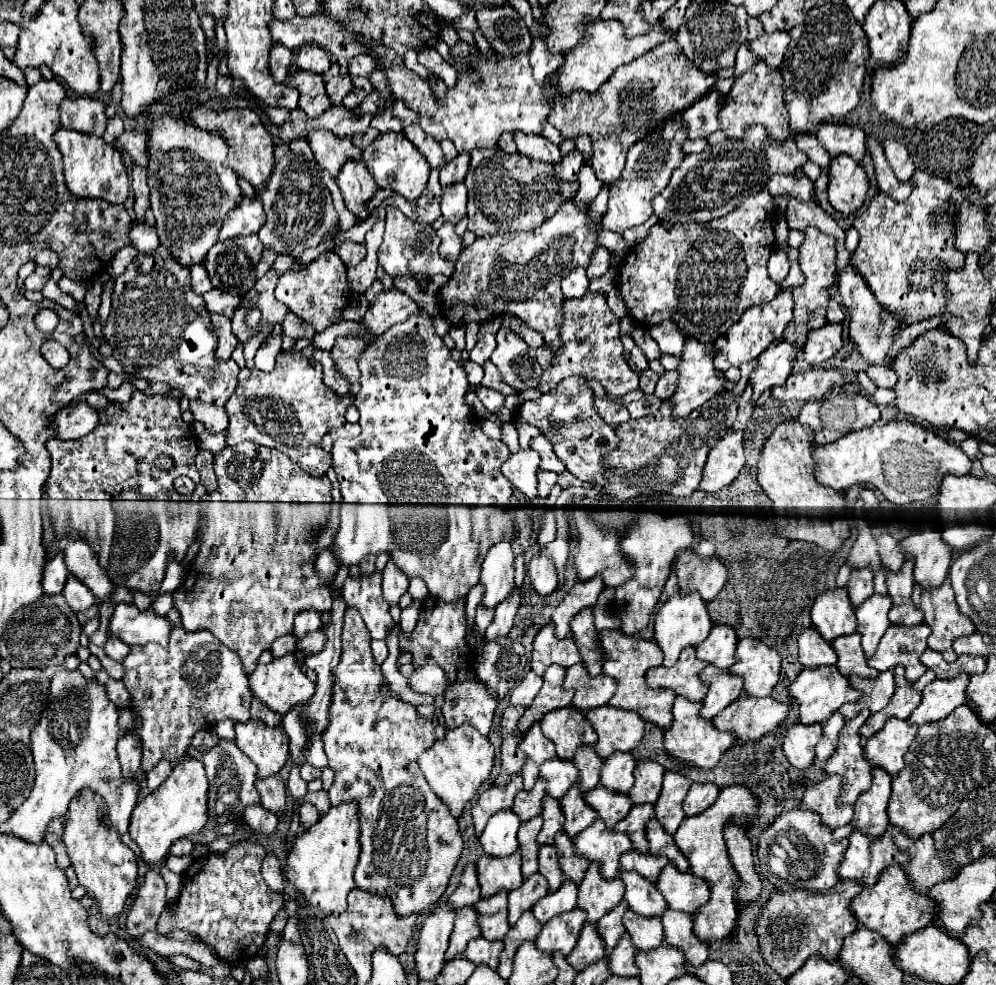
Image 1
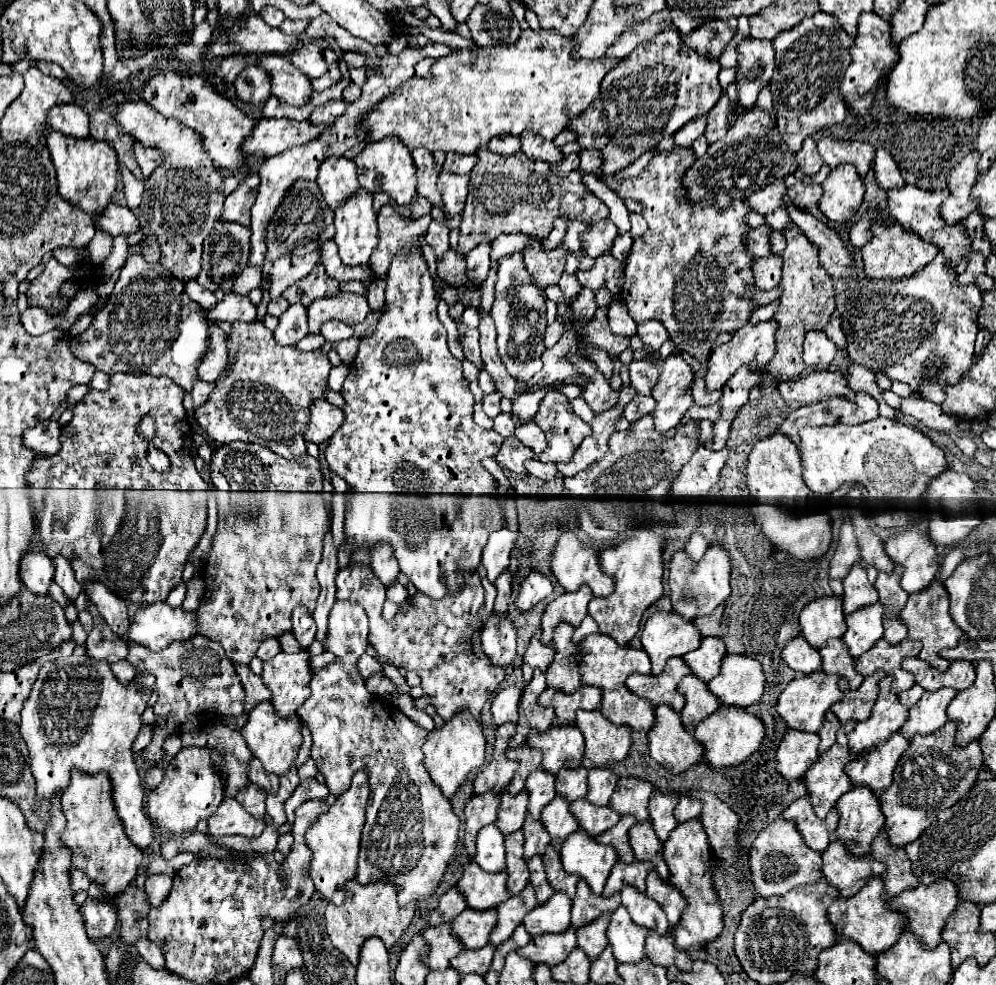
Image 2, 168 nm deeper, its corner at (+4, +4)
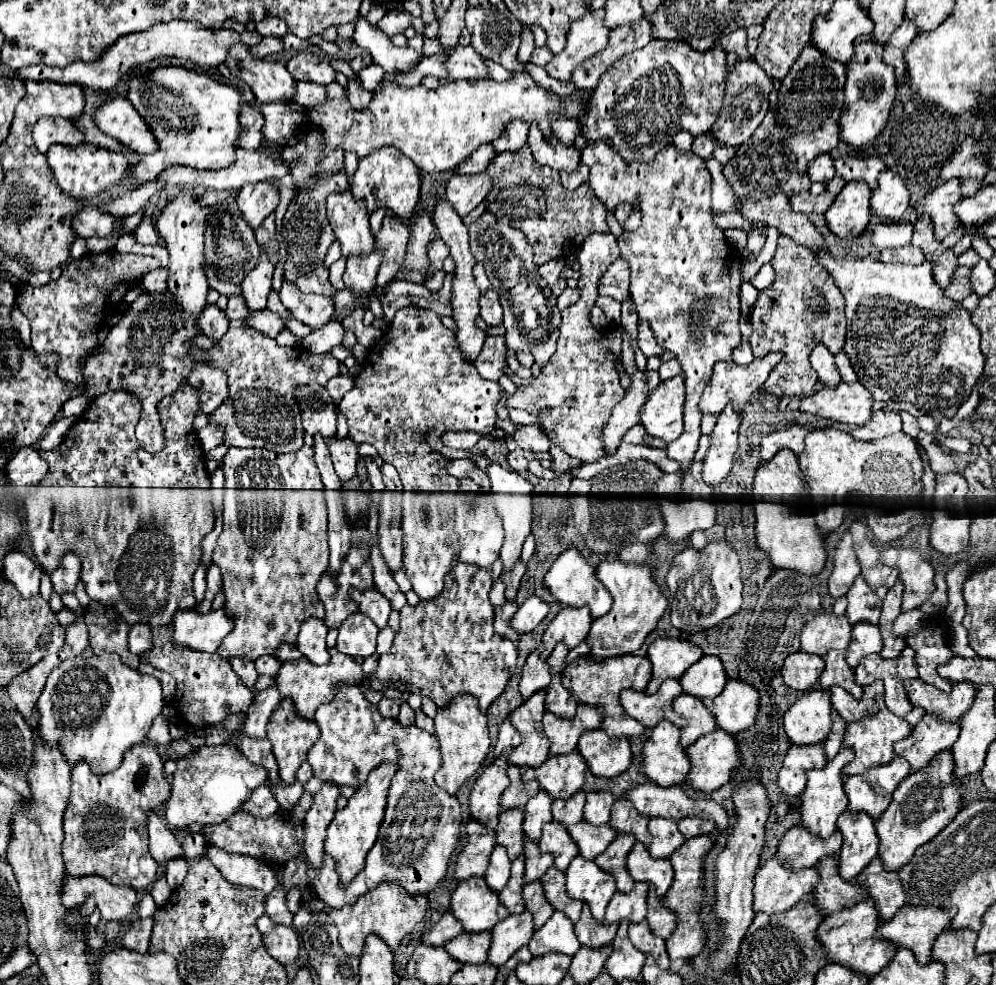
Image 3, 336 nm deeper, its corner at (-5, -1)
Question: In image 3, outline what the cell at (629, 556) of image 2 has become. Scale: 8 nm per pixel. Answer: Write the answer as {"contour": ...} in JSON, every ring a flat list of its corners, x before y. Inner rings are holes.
{"contour":[[607,558,597,566,597,578,611,592,615,602,613,602,613,608,605,616,593,620,591,624,591,632,587,636,591,644,591,656,601,660,607,656,633,654,635,650,641,648,647,634,657,626,659,618,663,616,669,604,667,596,655,582,653,568,649,566,649,562,625,564,617,558]]}

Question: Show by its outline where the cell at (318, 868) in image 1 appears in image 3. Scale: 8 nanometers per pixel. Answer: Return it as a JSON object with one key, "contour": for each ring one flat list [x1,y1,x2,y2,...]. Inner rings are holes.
{"contour":[[383,762,381,766,371,770,371,774,367,778,369,784,359,788,349,798,349,804,343,810,335,812,335,818,331,820,331,824,327,828,325,854,337,862,335,870,339,874,341,886,347,886,363,870,365,856,371,850,371,846,375,844,377,830,383,822,383,812,385,812,385,804,387,804,387,788,389,788,389,782,395,772,397,772,397,764,393,764,393,762]]}

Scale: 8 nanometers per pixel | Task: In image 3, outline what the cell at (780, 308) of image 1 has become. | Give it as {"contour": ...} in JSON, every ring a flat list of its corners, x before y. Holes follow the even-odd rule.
{"contour":[[769,352,769,354,765,354,761,360,755,358,755,360,753,360,751,364,747,364,747,366,739,366,739,364,735,364,735,362,717,362,715,368,713,368,713,376,711,376,709,384,707,384,705,390,703,390,699,410,701,410,703,414,715,414,715,416,717,416,717,414,721,414,723,408,731,402,731,404,735,406,735,410,741,412,741,410,743,410,743,404,751,398,751,394,753,394,755,390,761,390,761,384,765,384,769,372,773,370,773,366,775,366,777,362,781,362,781,358,783,358,783,356,781,356,779,352]]}

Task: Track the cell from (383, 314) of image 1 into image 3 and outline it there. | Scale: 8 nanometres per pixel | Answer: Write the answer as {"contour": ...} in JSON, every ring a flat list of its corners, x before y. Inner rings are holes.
{"contour":[[329,320,329,324,313,330,309,336,305,336,303,338,303,346,313,354,325,354,333,346,341,344,343,336,345,336,343,326,337,320]]}

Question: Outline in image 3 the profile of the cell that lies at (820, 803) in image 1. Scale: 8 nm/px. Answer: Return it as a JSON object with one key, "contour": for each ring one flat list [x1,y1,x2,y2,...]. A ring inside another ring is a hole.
{"contour":[[801,824,789,828,779,842,777,858,789,868,809,868,815,866,823,856,837,854,841,848,841,832,833,832,829,838,813,836,813,832,805,832]]}

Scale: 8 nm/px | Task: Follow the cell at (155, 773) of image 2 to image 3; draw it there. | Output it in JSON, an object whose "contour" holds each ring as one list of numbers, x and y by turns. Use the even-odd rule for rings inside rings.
{"contour":[[137,744,125,752,125,758,115,772,95,776,95,774,91,774,87,762,79,762,73,768,71,796,69,796,65,816,63,816,63,828,65,828,63,862,65,862,67,874,71,874,71,876,99,874,99,876,105,876,113,884,129,884,135,890,143,890,155,882,155,872,157,872,159,864,149,856,149,848,147,848,147,812,149,812,151,804,155,804,155,808,157,808,171,794,171,786,165,778,163,764,157,764,157,756,159,754,157,754,155,746],[93,828,99,828,99,830,93,832],[109,828,113,828,115,832,109,834]]}

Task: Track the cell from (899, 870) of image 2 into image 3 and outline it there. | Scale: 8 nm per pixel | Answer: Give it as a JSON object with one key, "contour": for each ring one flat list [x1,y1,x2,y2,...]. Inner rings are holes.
{"contour":[[879,856,873,858,871,864,857,876,857,882,869,886,869,894,875,898,881,920,891,920,895,912,909,902,905,888,901,888,901,882,897,880,897,872,887,872]]}

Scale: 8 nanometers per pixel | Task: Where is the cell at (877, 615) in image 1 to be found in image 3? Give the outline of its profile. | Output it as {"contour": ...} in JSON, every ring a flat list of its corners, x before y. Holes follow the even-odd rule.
{"contour":[[857,622,853,626,853,638,847,648,847,664,851,668,857,668,857,664,861,662,863,656,869,656,873,652,881,652,881,648,883,648,883,640,881,640,879,626]]}

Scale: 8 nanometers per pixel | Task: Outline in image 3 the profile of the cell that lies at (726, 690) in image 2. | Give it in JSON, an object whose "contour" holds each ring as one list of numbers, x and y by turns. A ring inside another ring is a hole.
{"contour":[[733,678,727,680,725,690,709,700,703,700,703,704,715,714,717,726,723,728,729,734,737,734,745,728,749,728,759,710,759,690,745,680]]}

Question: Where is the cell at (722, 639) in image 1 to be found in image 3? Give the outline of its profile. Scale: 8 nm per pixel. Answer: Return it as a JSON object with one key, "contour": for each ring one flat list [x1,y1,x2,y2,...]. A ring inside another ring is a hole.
{"contour":[[703,656,681,676,685,694,693,694,699,698,717,696,719,692,723,692,725,682,725,668,717,656]]}

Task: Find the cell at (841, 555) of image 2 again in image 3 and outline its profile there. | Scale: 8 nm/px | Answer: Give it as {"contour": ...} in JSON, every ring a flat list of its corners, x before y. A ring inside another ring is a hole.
{"contour":[[845,532,835,550,835,566,833,574,829,576,829,594,833,598,845,596,859,574,861,566,857,564,857,554,853,552,853,538,849,536,849,532]]}

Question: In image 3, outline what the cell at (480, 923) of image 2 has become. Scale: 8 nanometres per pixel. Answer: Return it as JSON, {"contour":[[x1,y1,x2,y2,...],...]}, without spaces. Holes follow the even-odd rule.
{"contour":[[461,932,445,944,445,950,463,964,483,964,491,944,491,932]]}

